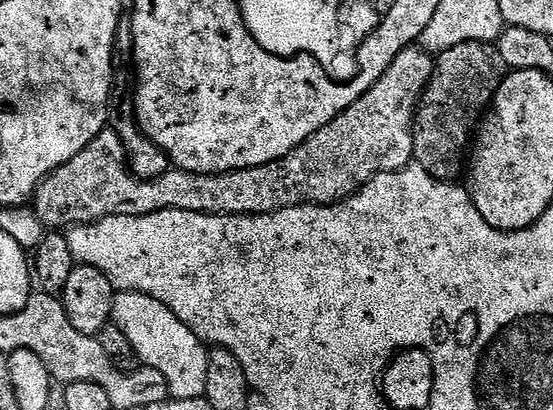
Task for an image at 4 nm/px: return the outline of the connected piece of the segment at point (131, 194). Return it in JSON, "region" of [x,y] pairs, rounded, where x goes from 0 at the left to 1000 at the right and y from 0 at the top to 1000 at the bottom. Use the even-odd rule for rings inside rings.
{"region":[[[745,115],[729,120],[725,134],[718,134],[718,144],[711,144],[711,154],[696,173],[696,183],[689,183],[689,193],[682,202],[675,202],[675,212],[667,222],[660,222],[660,232],[653,232],[653,241],[646,241],[646,251],[633,256],[617,280],[604,285],[588,310],[580,310],[580,320],[573,320],[559,339],[552,339],[552,349],[544,349],[544,359],[537,359],[530,368],[523,368],[523,378],[515,378],[508,388],[501,388],[494,398],[479,398],[472,407],[450,407],[448,412],[430,412],[429,417],[414,417],[412,422],[394,422],[392,427],[363,427],[362,422],[344,422],[333,412],[309,410],[304,422],[291,427],[275,441],[259,441],[253,432],[244,429],[237,420],[237,400],[230,393],[230,371],[222,363],[222,351],[206,315],[195,310],[186,315],[175,329],[175,339],[168,339],[168,349],[161,349],[161,359],[154,368],[146,368],[139,378],[132,378],[132,388],[125,388],[125,398],[118,398],[110,407],[103,407],[103,417],[89,424],[78,444],[63,461],[60,483],[60,507],[67,534],[74,534],[74,544],[92,563],[119,563],[137,549],[168,549],[172,541],[190,534],[192,529],[210,529],[212,524],[226,524],[228,529],[260,529],[262,524],[277,524],[284,515],[298,515],[300,510],[325,510],[327,515],[356,515],[358,520],[391,520],[401,529],[445,529],[463,520],[499,520],[510,510],[528,510],[539,500],[606,500],[611,490],[622,490],[624,483],[638,478],[649,468],[656,454],[667,449],[682,427],[691,422],[714,422],[720,412],[734,412],[745,400],[750,361],[747,359],[747,339],[750,337],[750,271],[758,263],[758,241],[763,237],[772,205],[779,198],[779,185],[787,171],[787,139],[763,115]]]}

